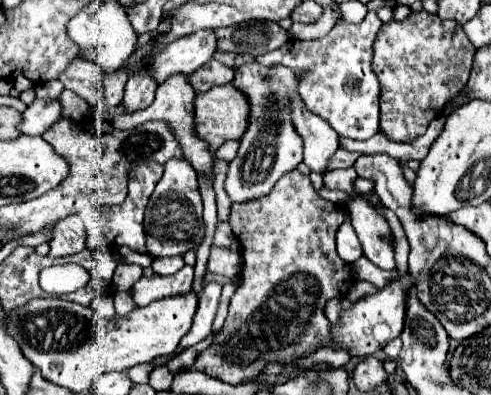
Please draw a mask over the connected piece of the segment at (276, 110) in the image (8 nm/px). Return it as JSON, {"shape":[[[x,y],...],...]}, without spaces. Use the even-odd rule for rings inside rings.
{"shape":[[[252,61],[242,65],[236,71],[232,83],[240,93],[244,93],[250,105],[248,127],[240,139],[238,155],[230,163],[230,171],[226,179],[226,191],[230,199],[240,203],[240,201],[256,199],[260,195],[268,195],[268,191],[272,191],[276,181],[284,173],[292,171],[294,163],[302,161],[304,143],[292,125],[292,107],[290,107],[290,95],[298,93],[300,75],[286,65],[264,67]]]}

